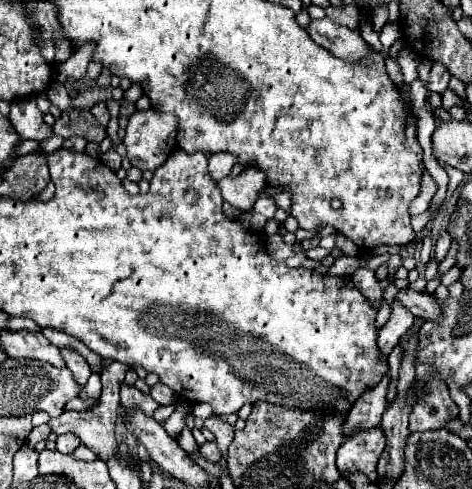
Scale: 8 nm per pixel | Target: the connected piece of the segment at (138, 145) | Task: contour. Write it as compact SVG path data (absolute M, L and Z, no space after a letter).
M155 109L135 111L125 131L123 143L127 147L127 157L131 165L141 171L155 171L165 163L167 155L177 149L175 135L179 129L175 115Z

